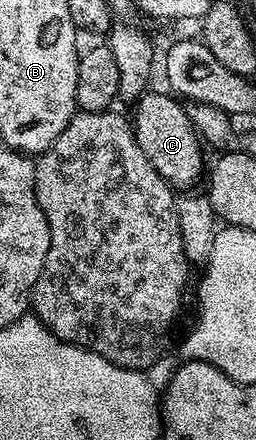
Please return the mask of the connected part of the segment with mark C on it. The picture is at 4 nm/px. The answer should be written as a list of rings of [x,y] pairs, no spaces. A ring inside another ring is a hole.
[[[150,90],[136,101],[137,113],[131,116],[133,133],[137,135],[139,150],[147,154],[147,162],[159,170],[159,174],[174,190],[189,190],[197,179],[202,179],[207,168],[205,156],[201,153],[203,141],[197,128],[191,122],[186,105],[168,91]]]

